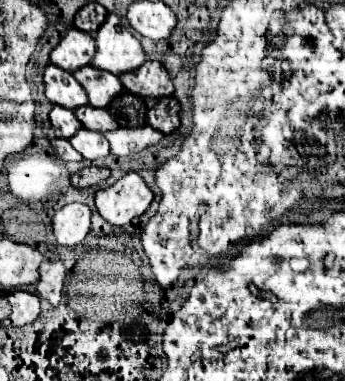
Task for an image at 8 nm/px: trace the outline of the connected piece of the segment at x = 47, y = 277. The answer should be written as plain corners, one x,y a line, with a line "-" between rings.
44,262
40,266
40,280
36,284
36,290
42,298
46,298
54,308
60,306
62,300
62,286
66,278
66,268
62,262

